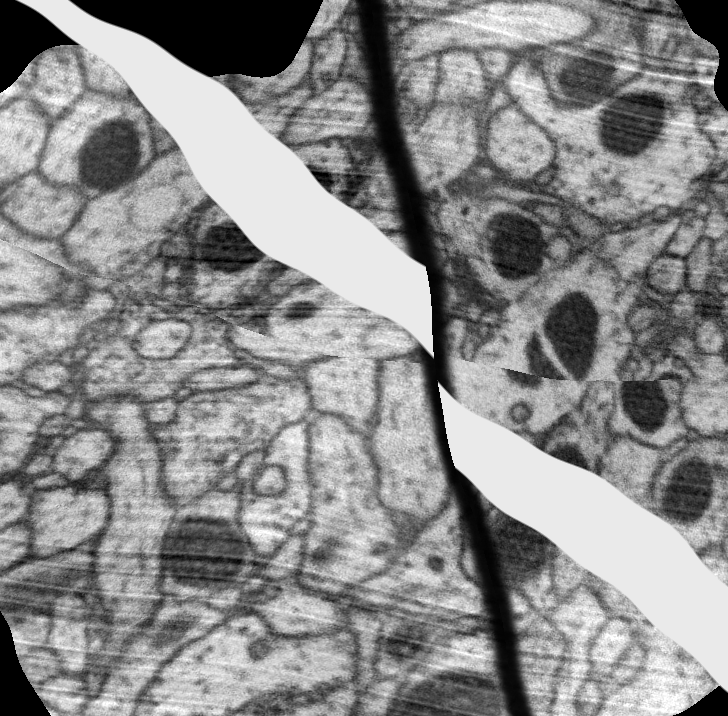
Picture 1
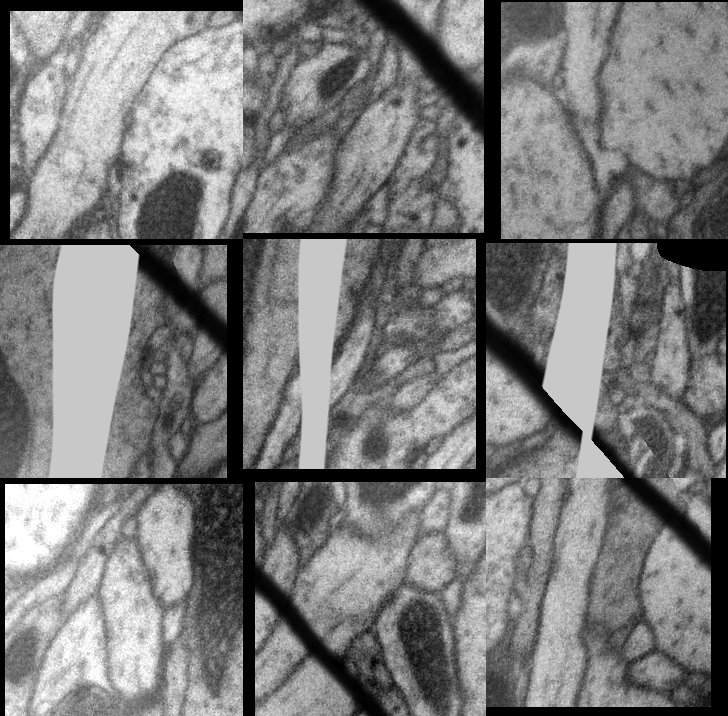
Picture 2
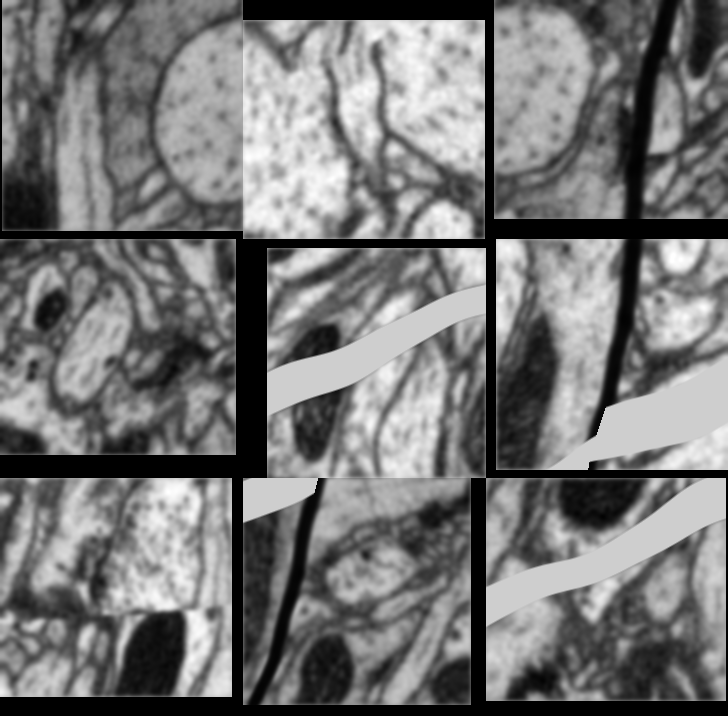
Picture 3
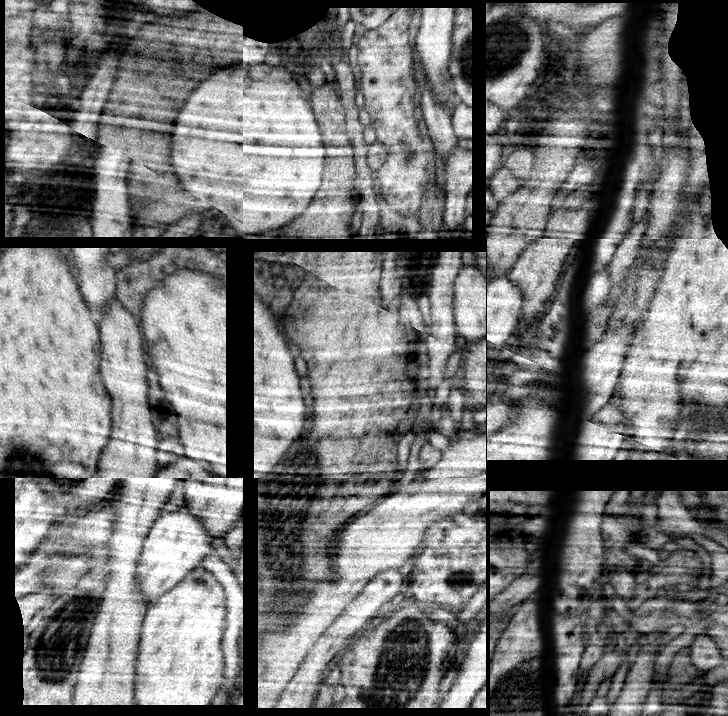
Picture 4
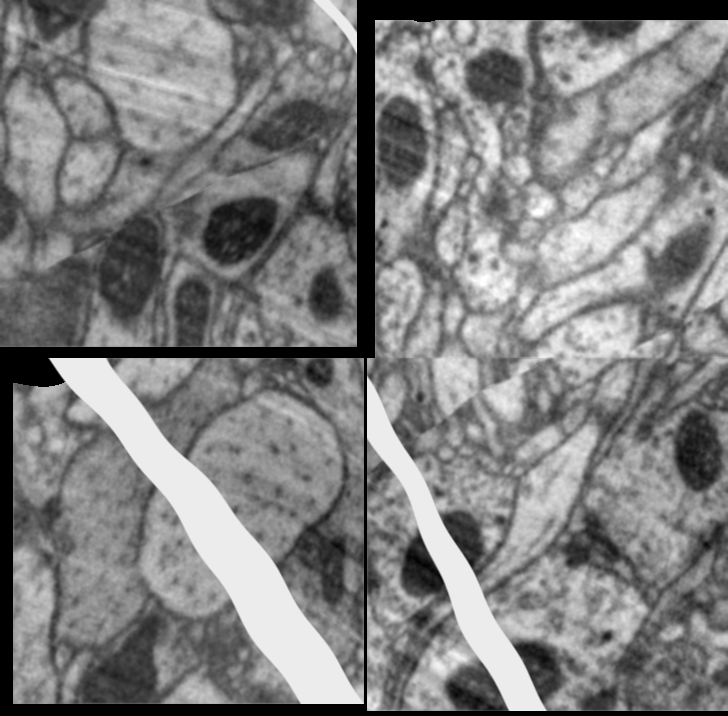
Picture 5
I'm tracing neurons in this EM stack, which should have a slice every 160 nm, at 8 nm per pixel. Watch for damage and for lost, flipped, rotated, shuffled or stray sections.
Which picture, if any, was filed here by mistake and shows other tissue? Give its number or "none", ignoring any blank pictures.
1

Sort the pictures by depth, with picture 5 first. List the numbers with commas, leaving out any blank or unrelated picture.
5, 4, 3, 2

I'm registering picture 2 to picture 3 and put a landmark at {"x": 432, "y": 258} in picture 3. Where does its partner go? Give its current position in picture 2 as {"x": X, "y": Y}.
{"x": 125, "y": 533}

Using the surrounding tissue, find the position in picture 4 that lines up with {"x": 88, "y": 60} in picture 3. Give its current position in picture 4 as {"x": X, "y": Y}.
{"x": 113, "y": 69}

